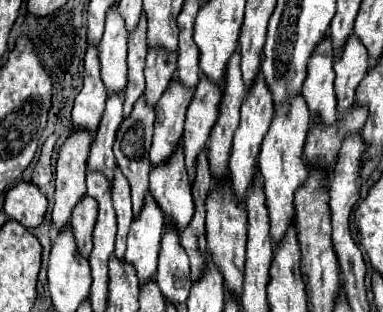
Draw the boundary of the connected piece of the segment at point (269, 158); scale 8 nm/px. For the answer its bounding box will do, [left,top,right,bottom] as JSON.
[258,95,310,241]

